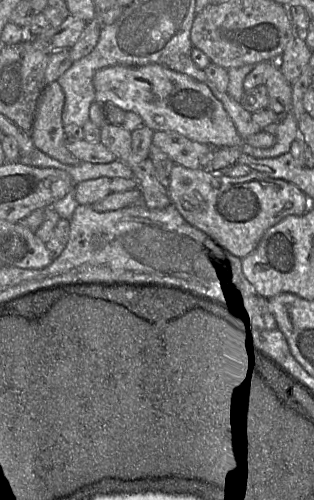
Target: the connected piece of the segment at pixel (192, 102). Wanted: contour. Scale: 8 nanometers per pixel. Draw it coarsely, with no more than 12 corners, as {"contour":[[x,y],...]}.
{"contour":[[165,66],[105,67],[95,102],[212,148],[246,143],[206,84]]}

